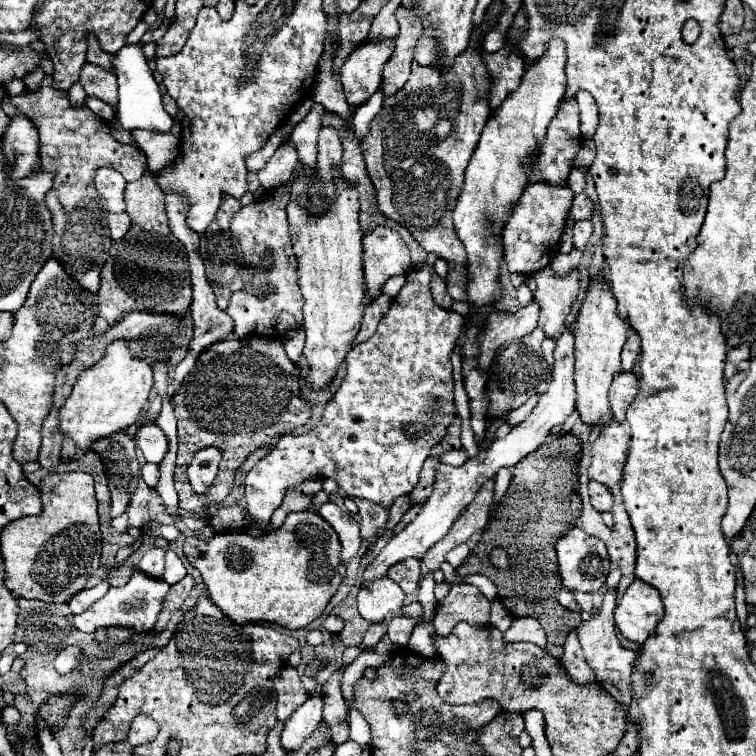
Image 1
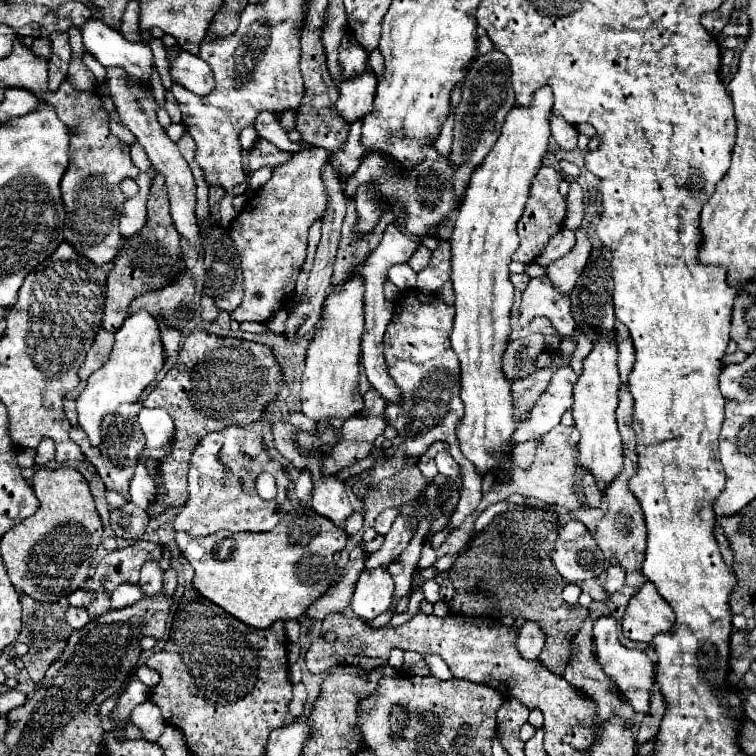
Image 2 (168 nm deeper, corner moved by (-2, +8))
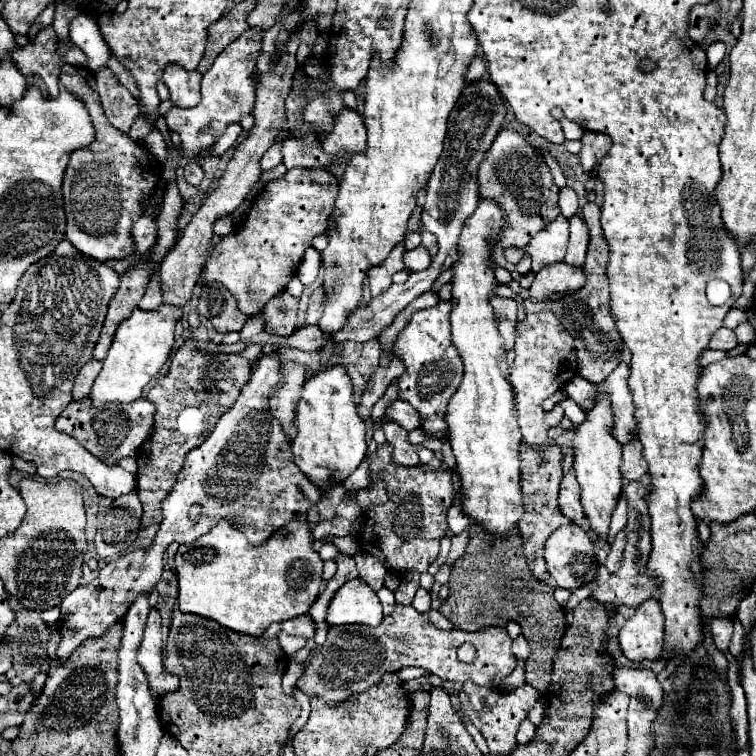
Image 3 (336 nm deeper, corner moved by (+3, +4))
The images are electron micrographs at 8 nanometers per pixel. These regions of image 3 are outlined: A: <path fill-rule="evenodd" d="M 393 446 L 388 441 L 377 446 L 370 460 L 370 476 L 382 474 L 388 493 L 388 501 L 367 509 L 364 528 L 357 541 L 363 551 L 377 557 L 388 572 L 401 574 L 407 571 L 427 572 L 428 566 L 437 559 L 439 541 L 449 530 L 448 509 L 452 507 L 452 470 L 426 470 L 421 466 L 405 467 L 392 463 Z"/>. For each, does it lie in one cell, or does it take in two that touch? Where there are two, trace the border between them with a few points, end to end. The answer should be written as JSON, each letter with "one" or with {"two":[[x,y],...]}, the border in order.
{"A":"one"}

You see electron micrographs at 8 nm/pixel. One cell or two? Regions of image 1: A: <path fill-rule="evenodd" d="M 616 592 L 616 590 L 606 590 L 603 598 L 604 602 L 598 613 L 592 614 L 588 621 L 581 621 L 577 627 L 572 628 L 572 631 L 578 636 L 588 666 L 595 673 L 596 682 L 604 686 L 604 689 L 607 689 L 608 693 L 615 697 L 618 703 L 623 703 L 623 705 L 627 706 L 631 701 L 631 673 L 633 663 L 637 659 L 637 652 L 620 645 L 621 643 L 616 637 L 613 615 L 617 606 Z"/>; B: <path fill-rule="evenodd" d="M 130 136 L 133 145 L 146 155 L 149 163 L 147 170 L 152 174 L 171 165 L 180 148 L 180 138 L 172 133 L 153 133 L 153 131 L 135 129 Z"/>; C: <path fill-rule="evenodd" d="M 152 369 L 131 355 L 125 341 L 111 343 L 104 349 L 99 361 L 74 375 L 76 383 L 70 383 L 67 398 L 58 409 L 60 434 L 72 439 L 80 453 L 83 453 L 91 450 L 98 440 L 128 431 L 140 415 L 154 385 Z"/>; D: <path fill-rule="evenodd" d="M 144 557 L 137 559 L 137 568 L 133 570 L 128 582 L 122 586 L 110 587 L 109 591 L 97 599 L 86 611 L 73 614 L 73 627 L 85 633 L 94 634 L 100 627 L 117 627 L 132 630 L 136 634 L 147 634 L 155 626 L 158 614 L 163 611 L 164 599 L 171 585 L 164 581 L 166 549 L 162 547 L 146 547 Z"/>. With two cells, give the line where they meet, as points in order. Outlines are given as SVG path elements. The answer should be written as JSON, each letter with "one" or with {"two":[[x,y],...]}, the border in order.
{"A":"one","B":"one","C":"one","D":{"two":[[137,568],[139,567],[151,576],[162,578]]}}

